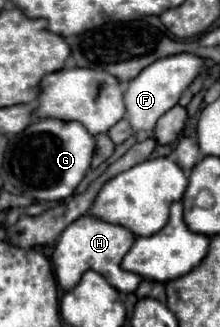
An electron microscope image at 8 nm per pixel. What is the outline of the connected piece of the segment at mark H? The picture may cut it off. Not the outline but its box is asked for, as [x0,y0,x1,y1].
[51,215,141,293]

